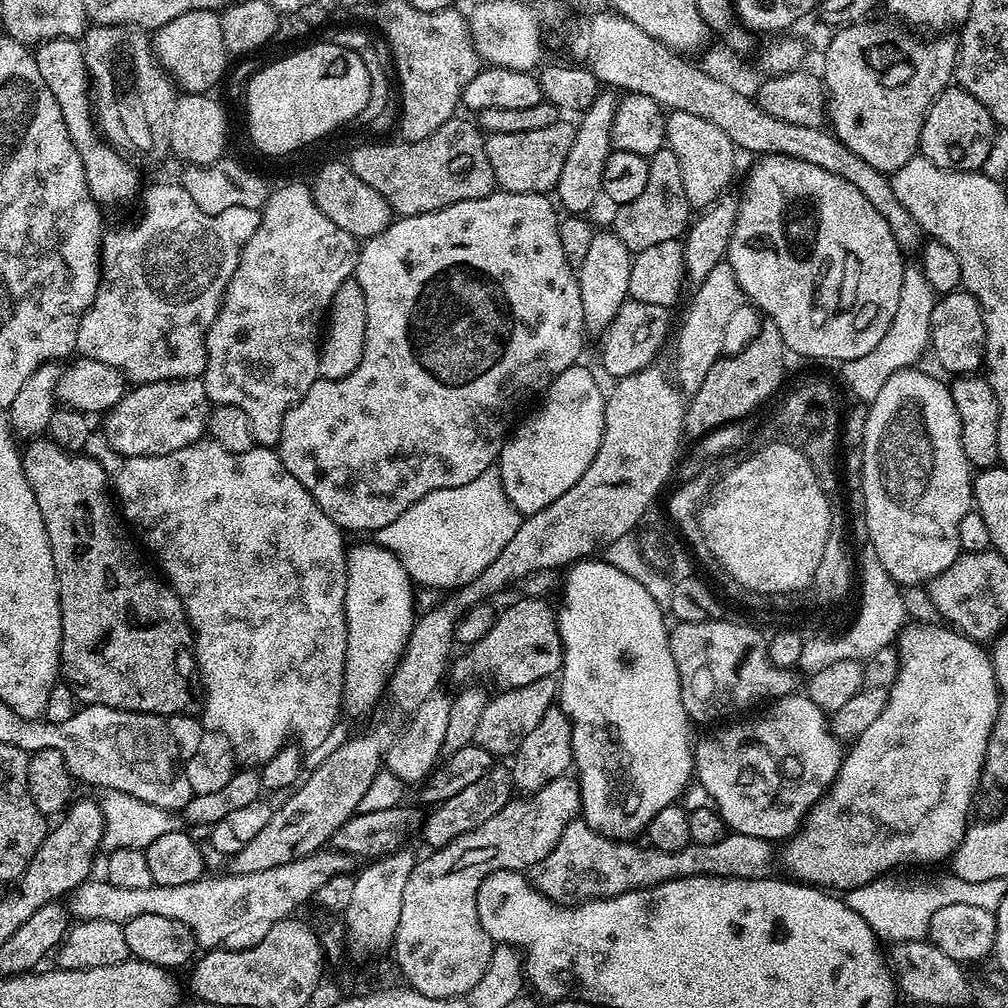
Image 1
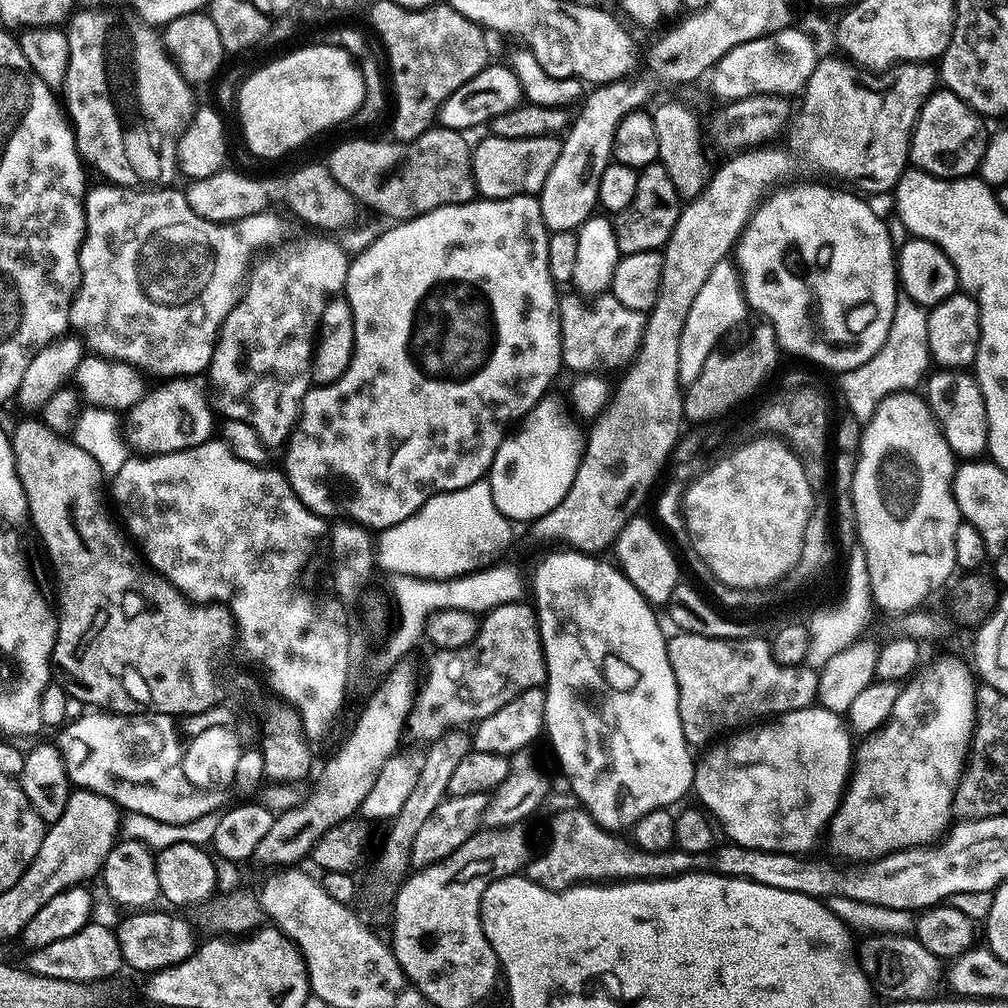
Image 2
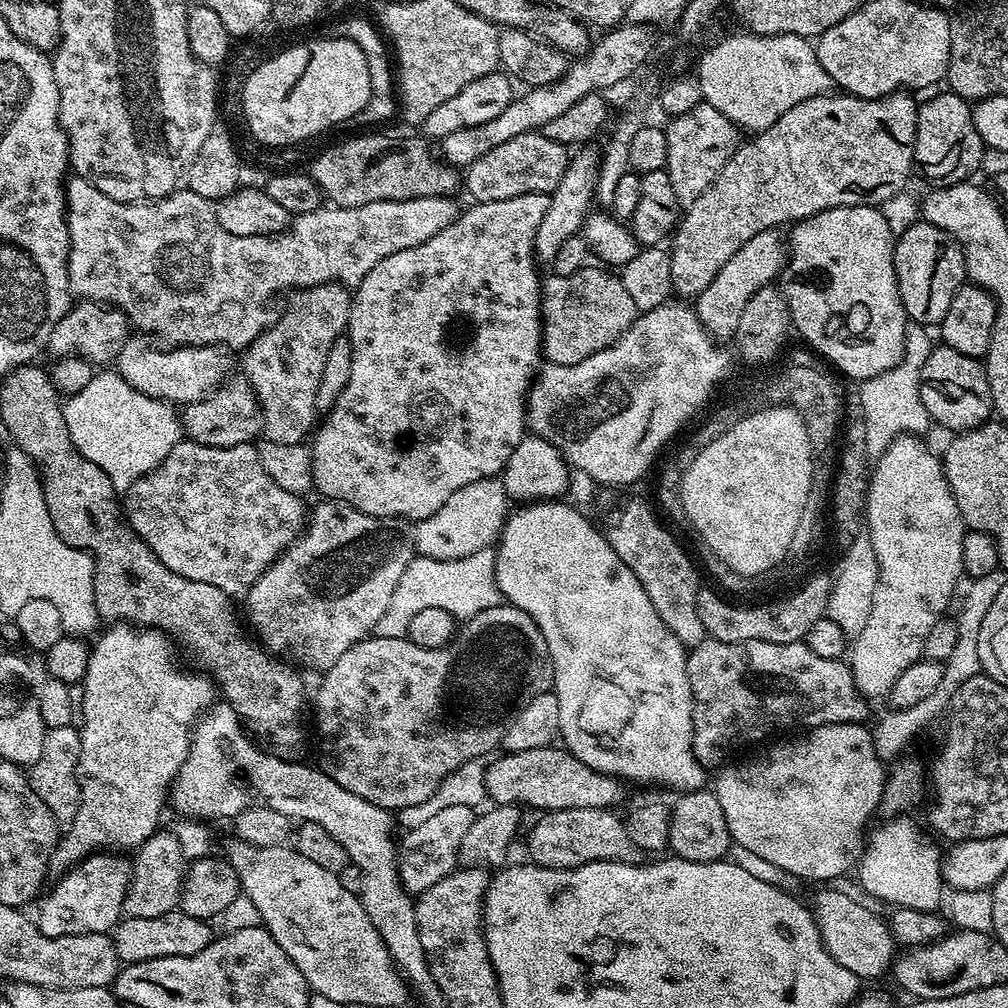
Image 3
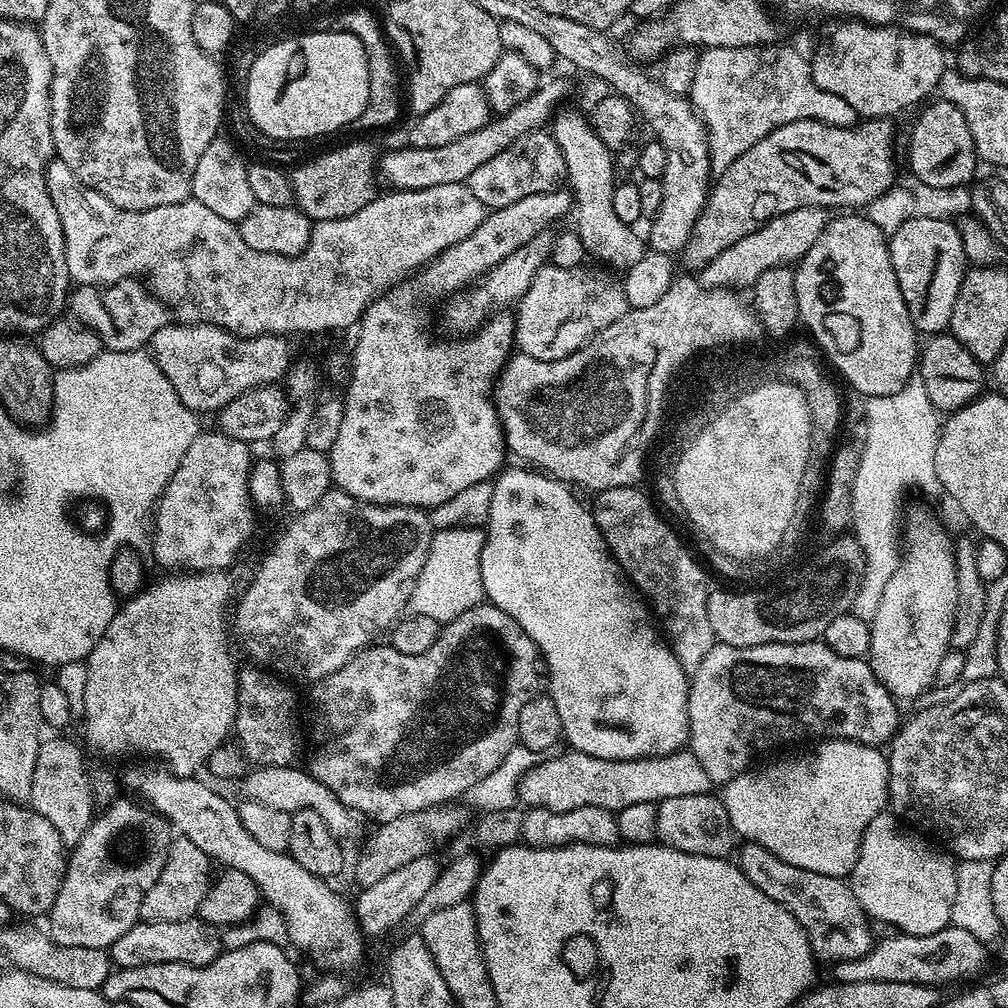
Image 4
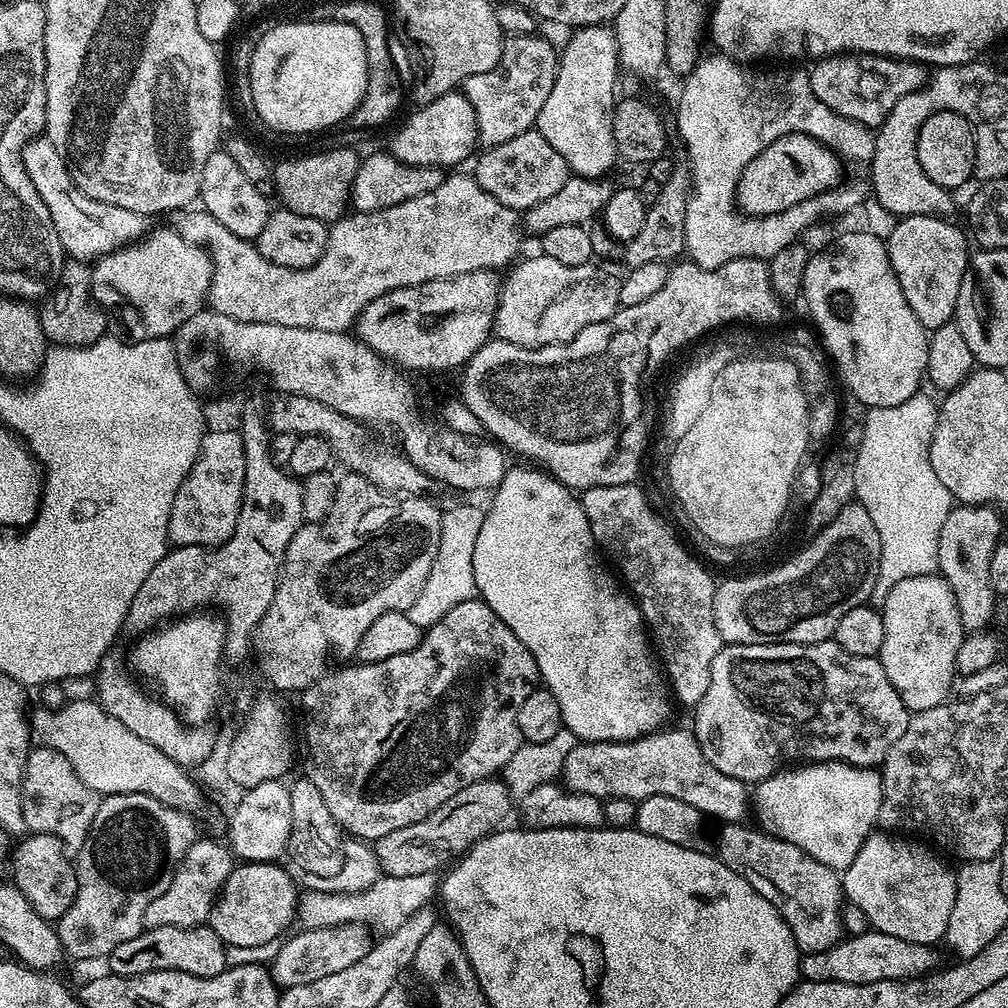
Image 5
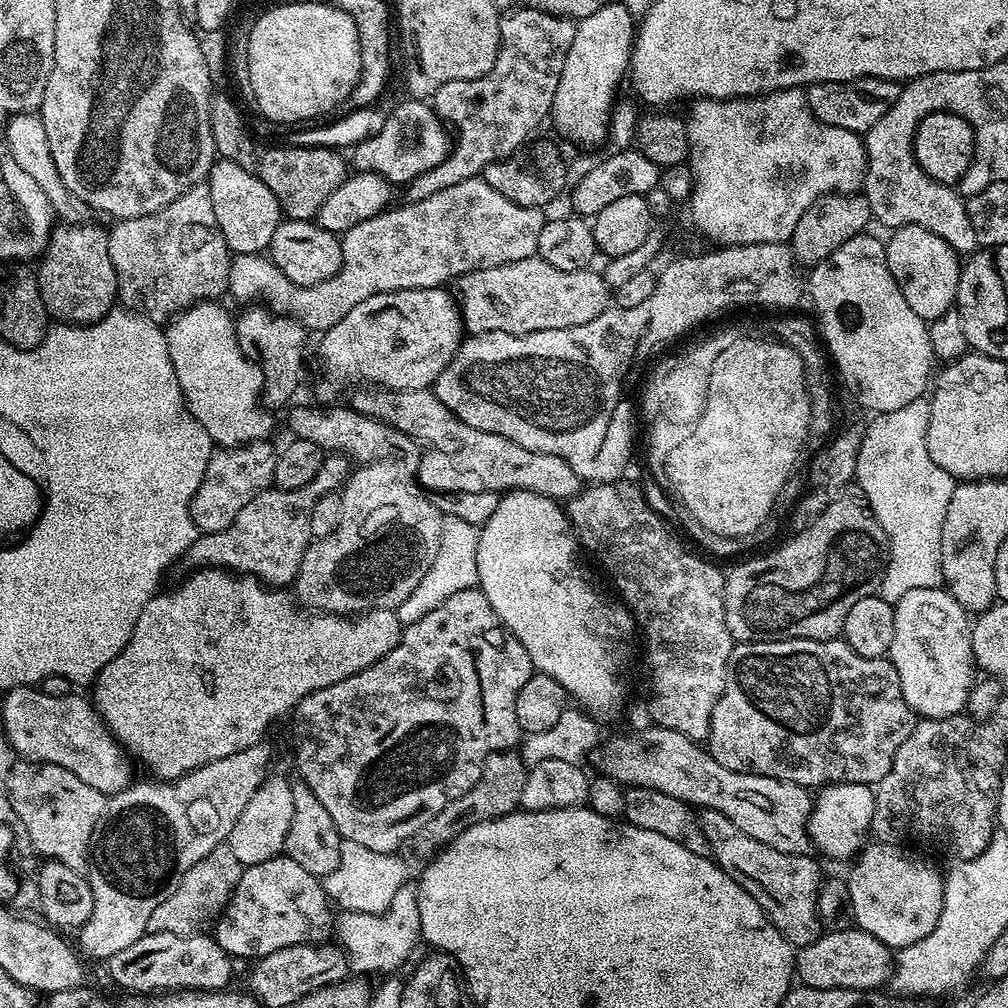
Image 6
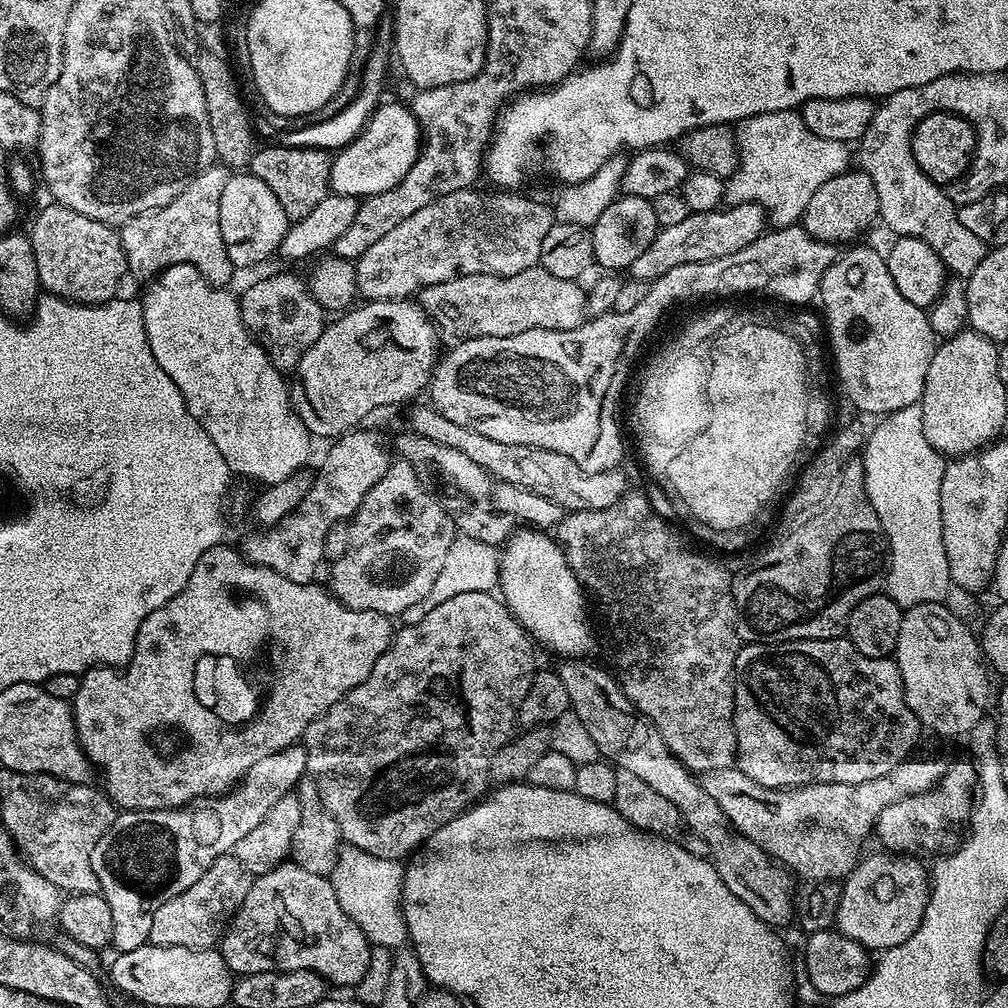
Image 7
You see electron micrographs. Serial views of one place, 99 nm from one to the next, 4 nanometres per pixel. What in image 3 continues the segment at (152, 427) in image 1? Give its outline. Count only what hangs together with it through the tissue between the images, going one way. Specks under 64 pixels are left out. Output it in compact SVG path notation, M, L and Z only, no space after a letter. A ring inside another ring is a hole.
M237 378L236 381L225 383L223 386L211 392L205 400L199 400L193 404L185 404L182 408L182 432L185 437L199 444L206 446L218 446L219 448L229 448L239 444L253 443L262 432L262 413L260 404L256 400L254 390L248 385L247 380Z

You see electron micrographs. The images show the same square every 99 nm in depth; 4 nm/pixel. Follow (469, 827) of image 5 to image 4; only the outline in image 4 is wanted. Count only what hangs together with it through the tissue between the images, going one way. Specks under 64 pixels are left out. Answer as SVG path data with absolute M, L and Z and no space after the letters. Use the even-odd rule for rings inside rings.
M459 803L440 804L436 808L427 808L426 810L418 810L414 814L401 819L395 825L396 828L396 858L392 860L392 856L388 852L364 852L356 860L356 865L352 868L352 876L360 883L361 889L374 886L378 882L382 882L382 878L386 878L386 874L390 874L396 864L405 864L414 858L422 858L423 856L433 855L451 836L456 836L460 831L463 833L469 827L470 818L468 820L469 809L467 807L459 808Z

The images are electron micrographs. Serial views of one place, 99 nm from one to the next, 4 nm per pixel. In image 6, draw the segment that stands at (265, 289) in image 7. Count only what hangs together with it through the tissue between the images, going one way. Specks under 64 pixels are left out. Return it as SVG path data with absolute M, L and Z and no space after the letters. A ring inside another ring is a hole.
M256 302L245 308L248 309L241 316L235 317L238 346L259 363L264 375L263 403L269 409L277 410L291 398L292 391L304 376L304 347L310 332L293 316L281 316L263 303Z

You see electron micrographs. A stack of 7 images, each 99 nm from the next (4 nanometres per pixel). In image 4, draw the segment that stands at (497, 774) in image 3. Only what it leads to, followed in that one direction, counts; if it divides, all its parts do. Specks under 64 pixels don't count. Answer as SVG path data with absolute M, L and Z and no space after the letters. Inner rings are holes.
M567 750L561 756L541 759L520 780L519 803L528 808L545 808L555 812L598 806L613 814L638 802L659 804L666 798L683 798L686 794L711 793L714 785L706 778L702 762L690 750L668 756L643 756L633 760L594 758L594 754Z

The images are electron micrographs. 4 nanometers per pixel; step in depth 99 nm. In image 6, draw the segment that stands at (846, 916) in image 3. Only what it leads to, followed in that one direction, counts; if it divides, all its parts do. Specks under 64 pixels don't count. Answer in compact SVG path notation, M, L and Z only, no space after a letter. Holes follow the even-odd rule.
M701 808L698 812L700 829L706 834L706 842L712 847L711 859L720 868L754 898L758 906L770 918L772 925L783 934L792 945L799 950L810 946L822 934L819 914L816 912L816 896L822 883L820 868L812 861L811 855L782 854L782 850L774 850L758 838L750 838L726 818L718 810Z

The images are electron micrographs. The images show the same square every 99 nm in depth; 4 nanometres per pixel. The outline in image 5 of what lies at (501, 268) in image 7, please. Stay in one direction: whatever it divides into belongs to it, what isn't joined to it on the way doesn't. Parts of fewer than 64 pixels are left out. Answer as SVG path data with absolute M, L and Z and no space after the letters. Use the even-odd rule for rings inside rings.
M456 174L445 175L438 190L430 190L430 194L422 194L422 198L410 198L406 202L398 202L398 206L386 206L386 210L353 211L341 216L329 227L326 250L312 268L287 268L270 262L270 258L262 258L253 241L230 234L218 218L203 210L189 211L189 216L178 224L178 230L187 240L207 248L212 257L212 285L208 291L211 311L238 318L238 322L266 322L278 326L348 332L362 310L366 310L374 298L390 290L466 274L479 268L500 270L503 264L511 265L517 259L516 251L520 248L522 233L521 217L513 208L502 206L498 198L490 198L490 194L478 186L475 175L452 175Z

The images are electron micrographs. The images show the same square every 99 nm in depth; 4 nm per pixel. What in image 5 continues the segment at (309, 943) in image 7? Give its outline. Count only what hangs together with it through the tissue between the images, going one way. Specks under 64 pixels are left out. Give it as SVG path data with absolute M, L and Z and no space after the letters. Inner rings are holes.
M240 862L233 867L230 878L226 878L224 888L216 898L216 905L208 916L207 927L212 928L229 949L263 949L264 944L279 941L289 931L288 923L292 924L297 919L296 884L291 874L280 867L284 866L279 863Z

